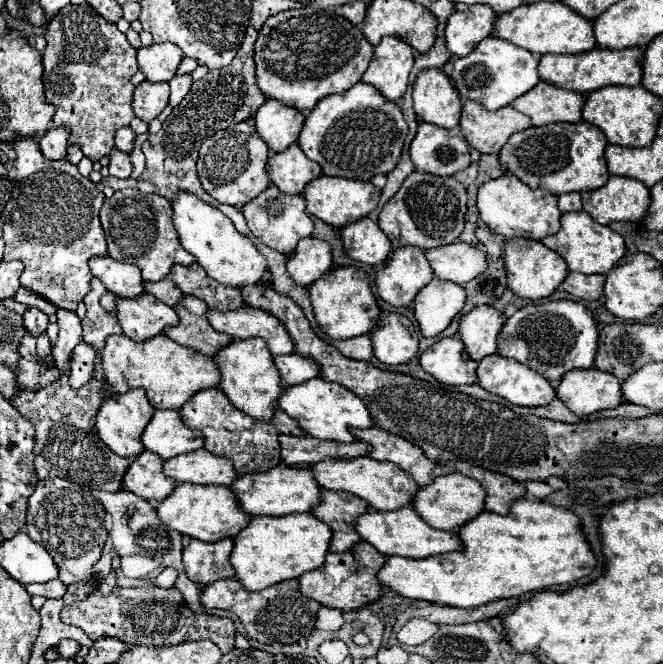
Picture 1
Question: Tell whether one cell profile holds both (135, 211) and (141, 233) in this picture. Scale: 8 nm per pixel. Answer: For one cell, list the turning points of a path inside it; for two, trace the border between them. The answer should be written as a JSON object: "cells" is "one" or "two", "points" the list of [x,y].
{"cells":"one","points":[[142,222]]}

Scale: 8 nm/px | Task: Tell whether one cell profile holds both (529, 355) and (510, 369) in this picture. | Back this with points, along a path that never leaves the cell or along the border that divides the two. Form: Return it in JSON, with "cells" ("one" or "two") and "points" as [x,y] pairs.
{"cells":"two","points":[[496,353],[525,364],[525,366],[538,372],[556,387]]}

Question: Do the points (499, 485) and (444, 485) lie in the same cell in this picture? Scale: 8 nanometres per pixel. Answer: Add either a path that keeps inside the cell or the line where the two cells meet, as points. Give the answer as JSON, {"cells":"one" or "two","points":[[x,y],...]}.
{"cells":"two","points":[[456,469],[461,474],[469,476],[469,478],[473,478],[473,480],[483,485],[483,488],[486,490],[484,511]]}

